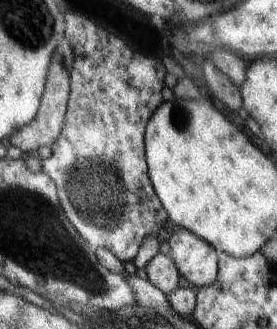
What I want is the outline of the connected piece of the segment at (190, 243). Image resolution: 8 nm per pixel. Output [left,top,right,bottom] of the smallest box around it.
[168,228,217,288]

